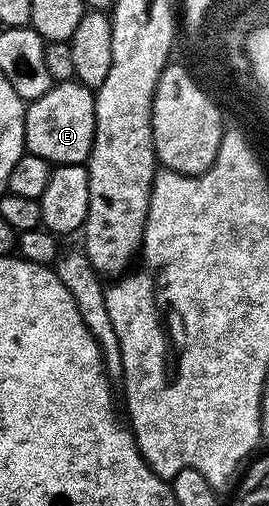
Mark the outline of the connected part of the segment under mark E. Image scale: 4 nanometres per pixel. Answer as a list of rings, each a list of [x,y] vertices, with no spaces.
[[[54,82],[43,97],[32,100],[25,109],[25,148],[31,155],[38,155],[48,163],[84,164],[93,148],[95,137],[94,92],[79,82]]]

